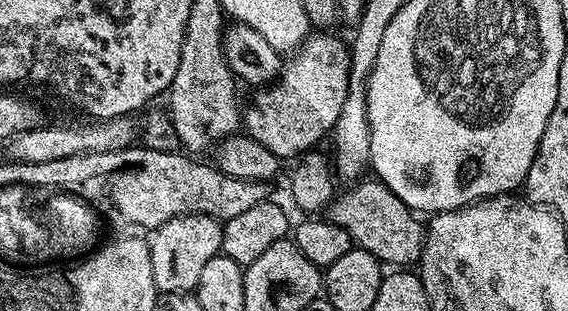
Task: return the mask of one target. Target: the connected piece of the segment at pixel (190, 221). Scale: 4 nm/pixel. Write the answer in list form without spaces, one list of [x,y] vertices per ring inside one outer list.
[[[186,214],[184,217],[175,217],[173,220],[166,221],[152,231],[148,241],[156,289],[160,293],[194,291],[206,261],[220,253],[222,244],[222,223],[216,218],[204,214]]]

